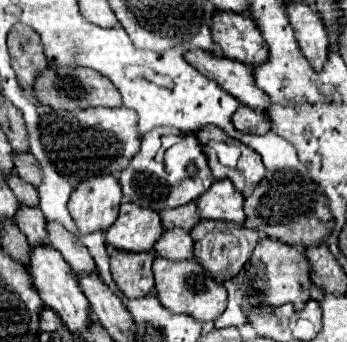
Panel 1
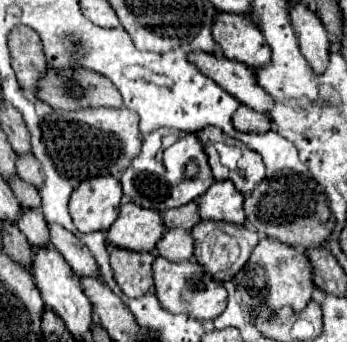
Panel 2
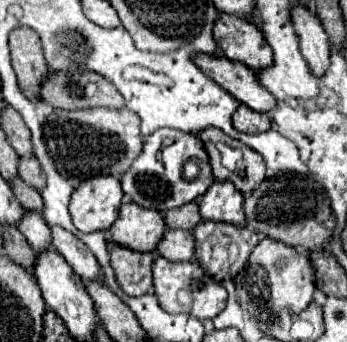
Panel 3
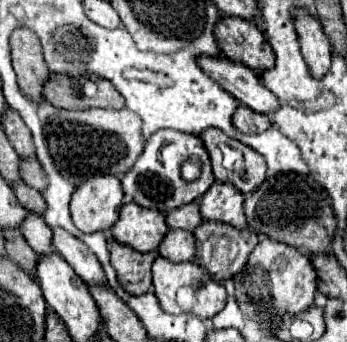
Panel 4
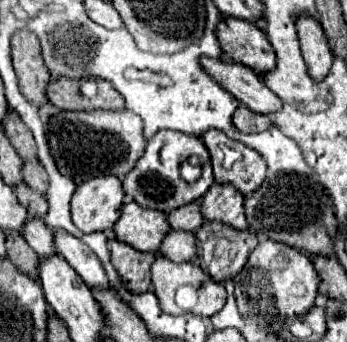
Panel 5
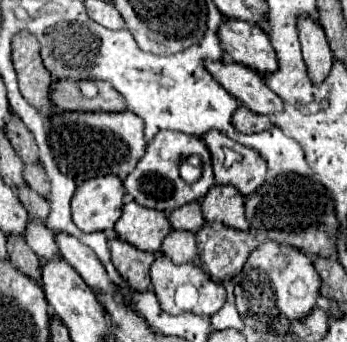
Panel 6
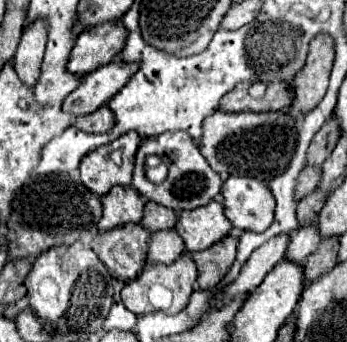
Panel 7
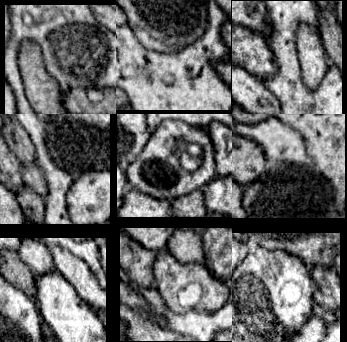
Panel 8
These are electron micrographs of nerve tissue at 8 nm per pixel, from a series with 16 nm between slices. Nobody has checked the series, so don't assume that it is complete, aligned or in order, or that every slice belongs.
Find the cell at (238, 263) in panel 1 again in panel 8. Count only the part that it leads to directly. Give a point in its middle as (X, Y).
(228, 250)

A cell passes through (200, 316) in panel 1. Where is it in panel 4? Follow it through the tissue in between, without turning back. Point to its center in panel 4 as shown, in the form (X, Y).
(210, 298)

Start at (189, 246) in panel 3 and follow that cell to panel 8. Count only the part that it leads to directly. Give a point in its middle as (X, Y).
(187, 246)

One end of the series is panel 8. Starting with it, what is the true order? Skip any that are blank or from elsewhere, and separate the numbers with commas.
8, 7, 6, 5, 4, 3, 2, 1

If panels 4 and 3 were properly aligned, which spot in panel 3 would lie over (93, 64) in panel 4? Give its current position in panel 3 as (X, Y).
(93, 64)

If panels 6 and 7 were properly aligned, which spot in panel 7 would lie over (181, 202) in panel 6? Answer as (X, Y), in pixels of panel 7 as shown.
(165, 202)

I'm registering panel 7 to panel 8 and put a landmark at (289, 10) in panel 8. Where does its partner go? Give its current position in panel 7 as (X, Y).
(51, 10)

